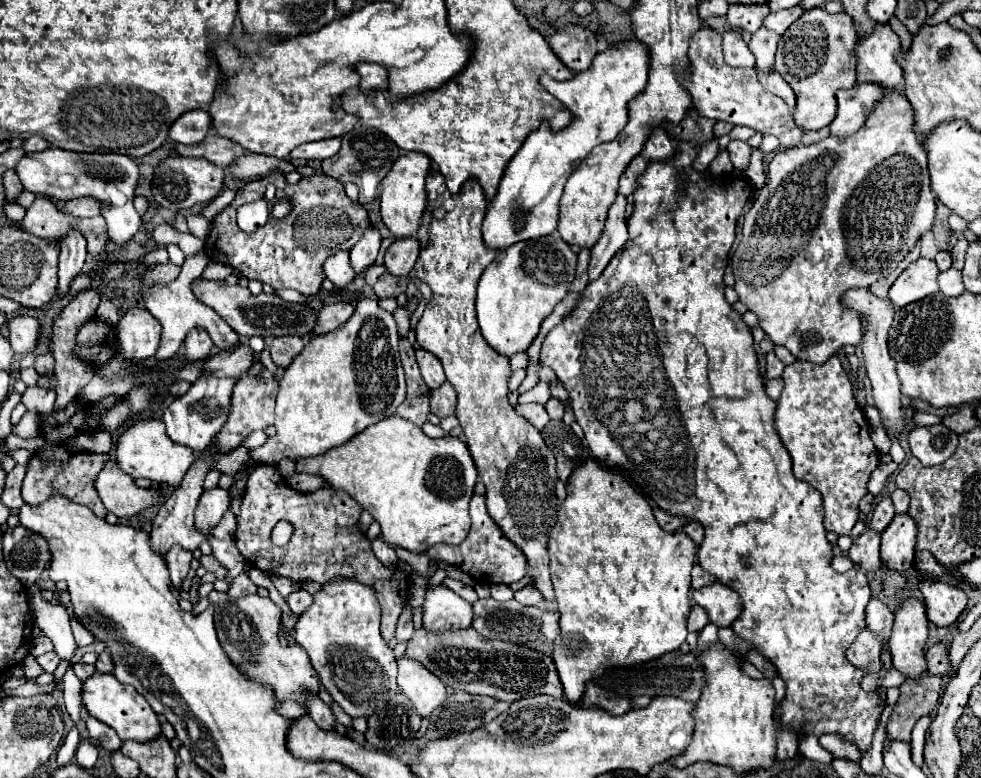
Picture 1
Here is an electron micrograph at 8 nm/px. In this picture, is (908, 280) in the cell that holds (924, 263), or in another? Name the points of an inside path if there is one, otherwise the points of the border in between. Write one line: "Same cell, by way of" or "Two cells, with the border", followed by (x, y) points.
Same cell, by way of (918, 274)

